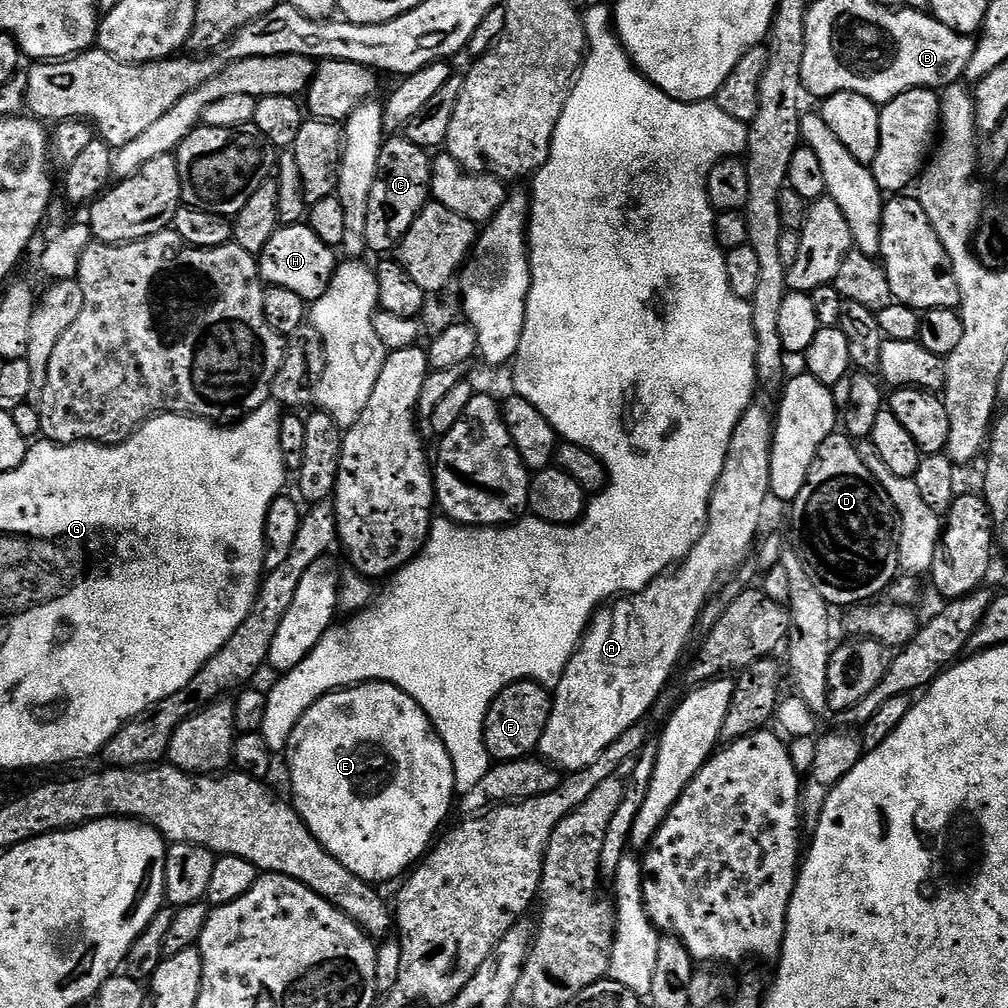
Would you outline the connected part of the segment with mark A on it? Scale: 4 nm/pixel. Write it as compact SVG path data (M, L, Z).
M760 402L750 405L746 414L742 414L738 426L734 426L734 438L730 438L730 450L726 454L724 469L712 491L708 525L704 527L702 538L698 538L694 550L675 568L650 582L650 586L617 599L611 606L599 609L592 617L579 648L570 658L560 681L554 685L552 713L546 722L546 730L538 749L539 755L549 764L565 773L577 772L590 766L590 762L594 762L594 758L598 758L598 754L602 754L602 750L606 750L606 746L610 746L618 734L626 734L626 730L641 723L645 719L643 716L663 694L680 655L687 650L688 643L692 640L692 631L697 631L702 610L721 587L720 579L727 572L734 571L751 552L753 555L754 545L761 535L760 519L764 516L764 507L770 504L773 427L774 416L771 411L768 413L766 405Z

